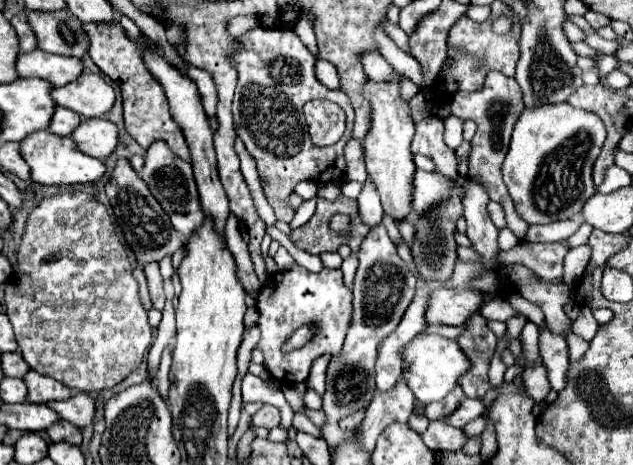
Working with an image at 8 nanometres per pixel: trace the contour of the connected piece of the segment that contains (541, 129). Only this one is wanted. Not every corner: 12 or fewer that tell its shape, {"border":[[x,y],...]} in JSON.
{"border":[[570,103],[524,109],[502,165],[530,225],[576,219],[606,127]]}

